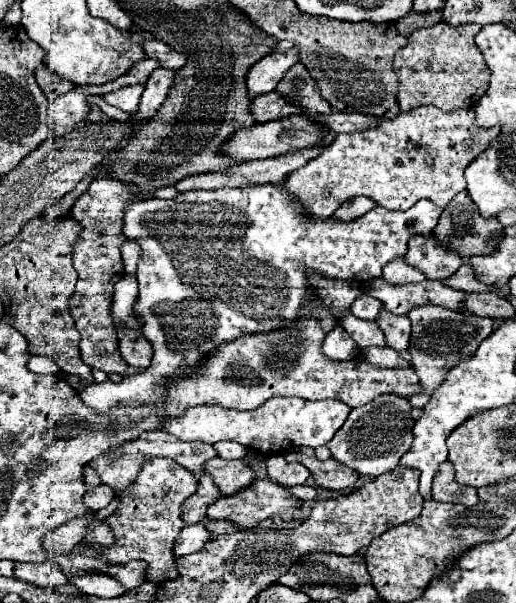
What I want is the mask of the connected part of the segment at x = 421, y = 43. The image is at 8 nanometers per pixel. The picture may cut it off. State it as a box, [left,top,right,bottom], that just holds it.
[393,24,489,112]

